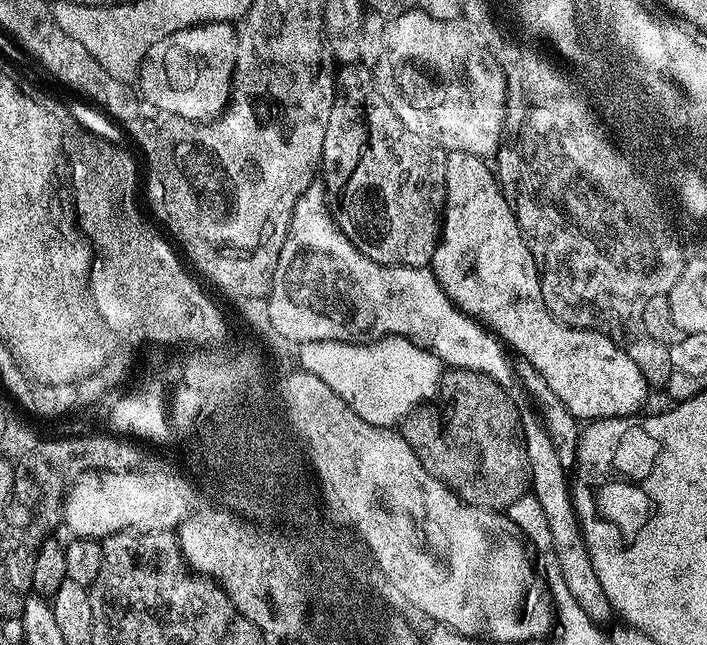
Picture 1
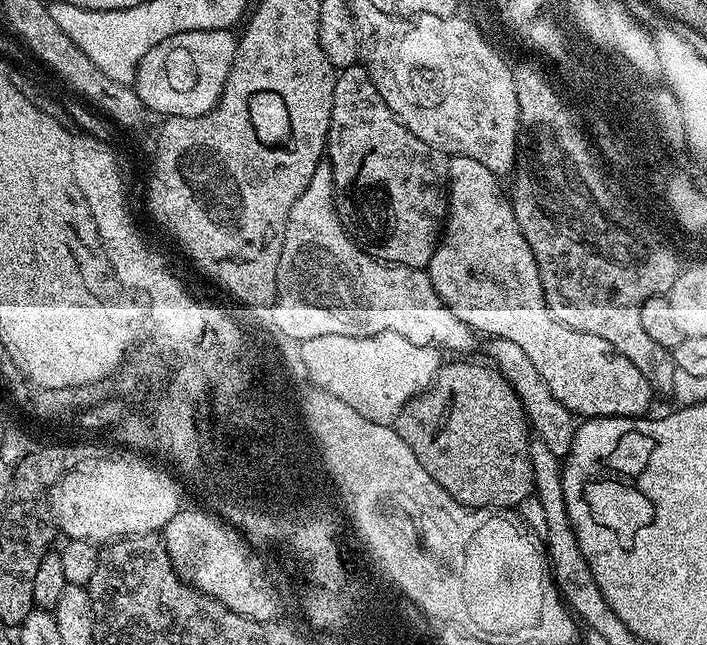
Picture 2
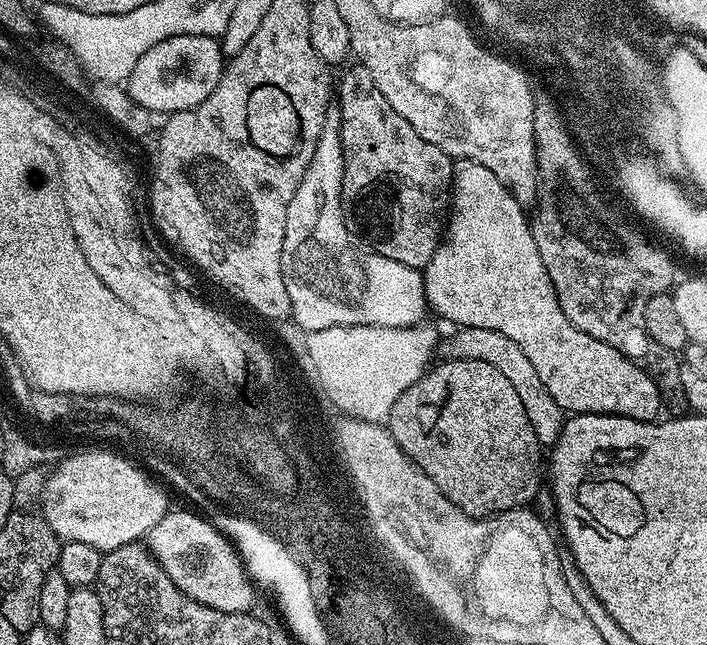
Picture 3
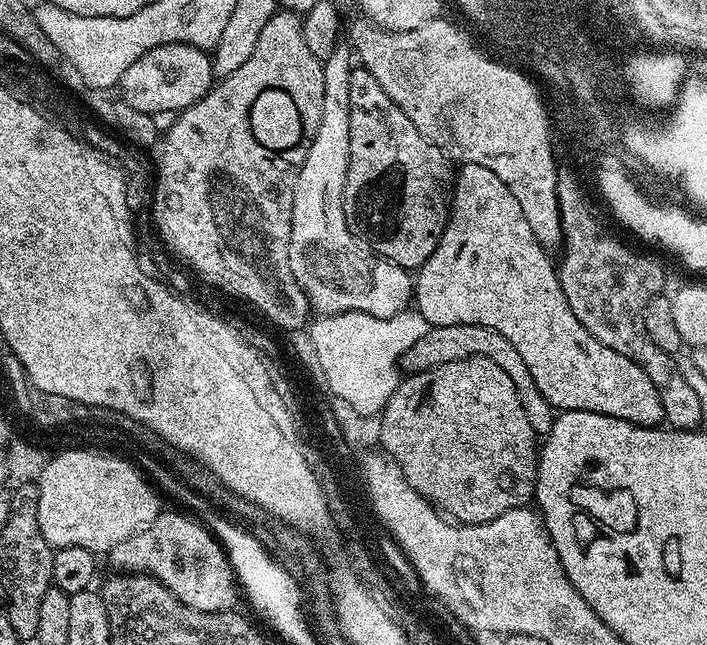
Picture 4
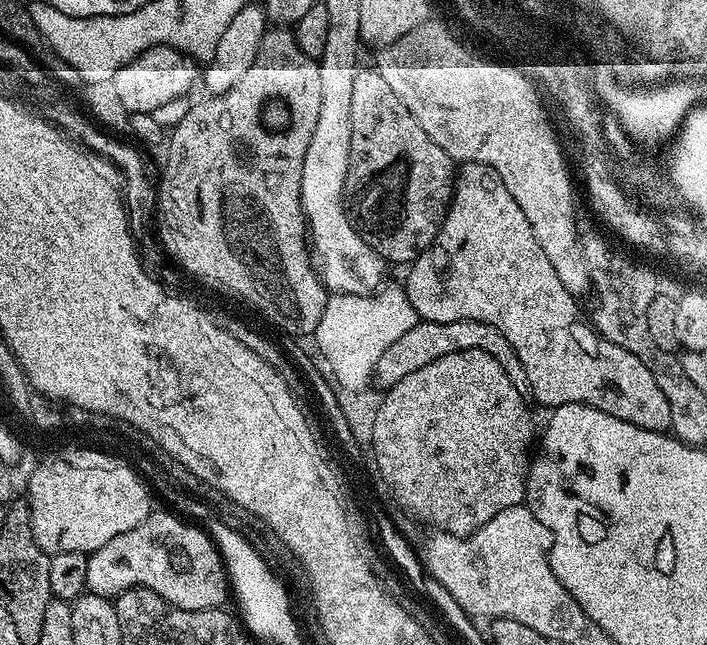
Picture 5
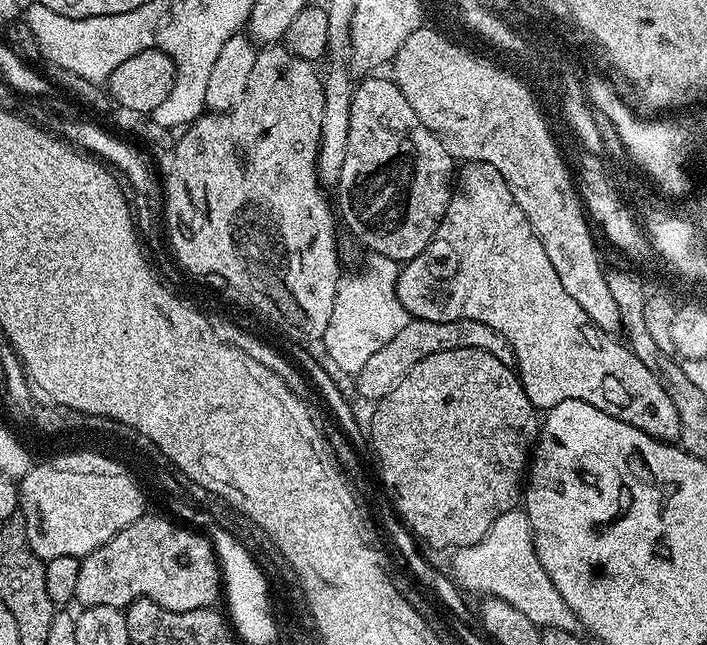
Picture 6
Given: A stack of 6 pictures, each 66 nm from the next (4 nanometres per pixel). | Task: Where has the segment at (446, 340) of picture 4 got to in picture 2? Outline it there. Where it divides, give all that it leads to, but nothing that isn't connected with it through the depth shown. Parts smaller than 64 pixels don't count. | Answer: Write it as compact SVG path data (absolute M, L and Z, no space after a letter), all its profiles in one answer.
M493 336L487 343L487 363L500 372L502 378L510 382L514 394L518 394L535 439L543 442L550 454L561 458L567 456L578 427L577 417L573 416L570 410L566 410L566 406L562 406L562 402L558 402L554 394L550 394L550 386L546 386L542 374L538 374L538 369L531 364L529 356L517 344L510 342L510 338Z

